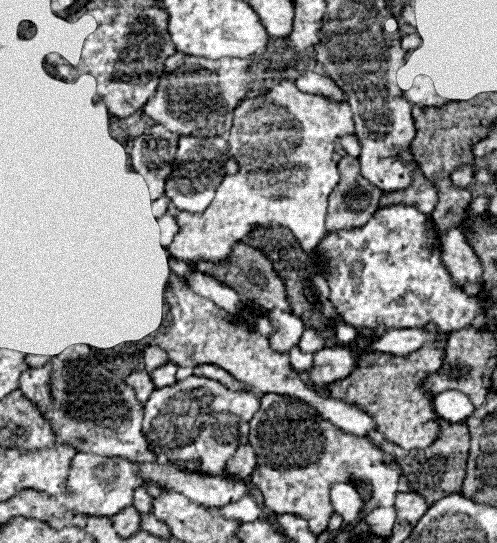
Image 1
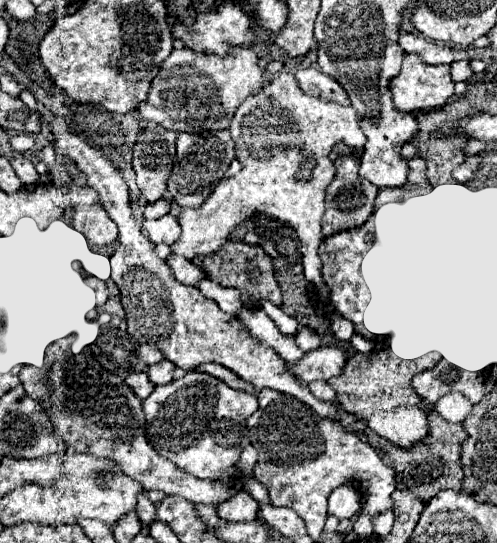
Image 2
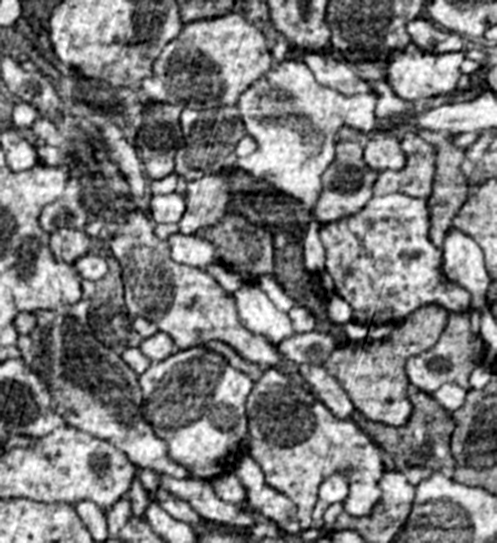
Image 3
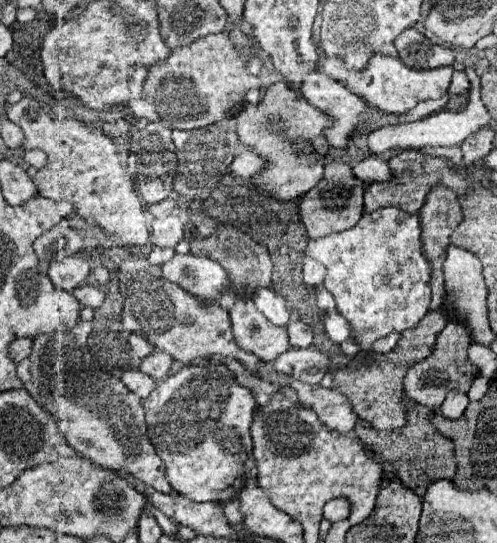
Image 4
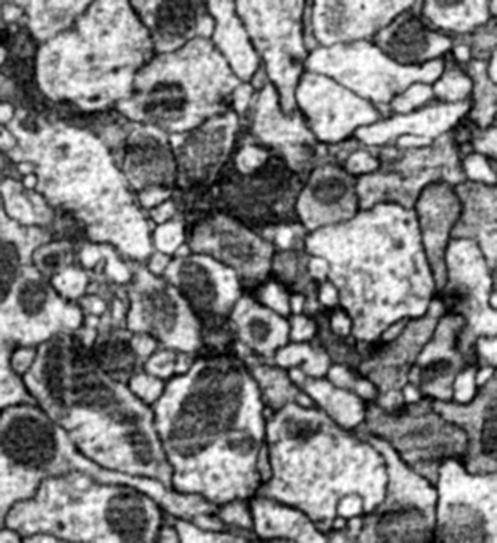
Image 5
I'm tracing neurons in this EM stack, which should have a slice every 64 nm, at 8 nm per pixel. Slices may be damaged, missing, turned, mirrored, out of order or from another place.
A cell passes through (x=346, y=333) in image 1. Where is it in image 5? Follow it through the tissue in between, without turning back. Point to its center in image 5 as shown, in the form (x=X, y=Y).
(x=340, y=323)

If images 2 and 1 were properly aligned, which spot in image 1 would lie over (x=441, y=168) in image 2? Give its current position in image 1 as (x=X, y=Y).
(x=441, y=168)

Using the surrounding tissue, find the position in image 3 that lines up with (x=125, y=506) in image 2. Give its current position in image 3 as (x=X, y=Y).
(x=118, y=482)

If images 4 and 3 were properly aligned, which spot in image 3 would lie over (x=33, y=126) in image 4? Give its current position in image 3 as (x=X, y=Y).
(x=40, y=99)

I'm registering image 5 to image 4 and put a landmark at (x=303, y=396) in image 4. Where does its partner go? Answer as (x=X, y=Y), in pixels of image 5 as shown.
(x=313, y=391)

